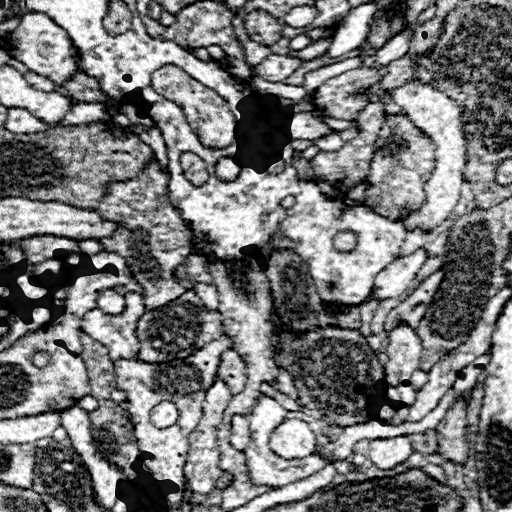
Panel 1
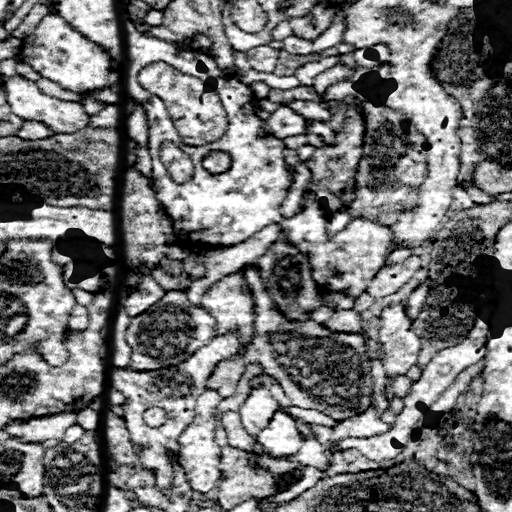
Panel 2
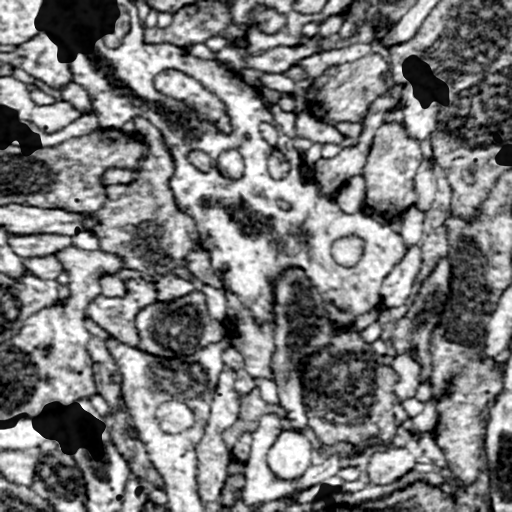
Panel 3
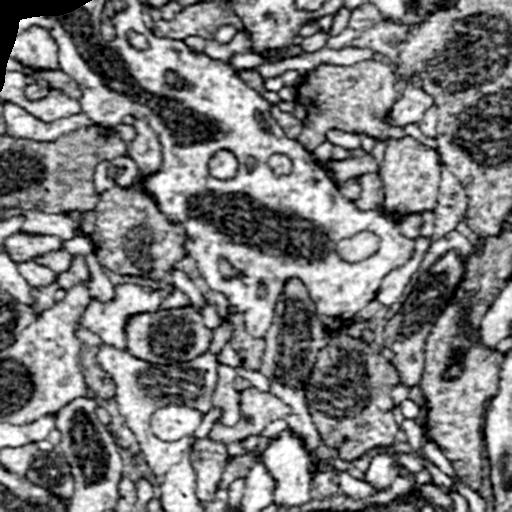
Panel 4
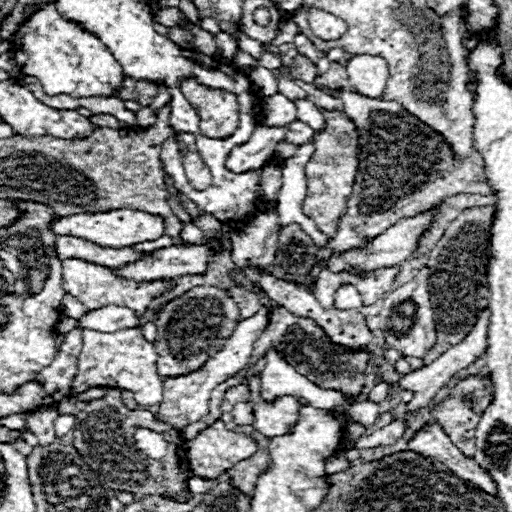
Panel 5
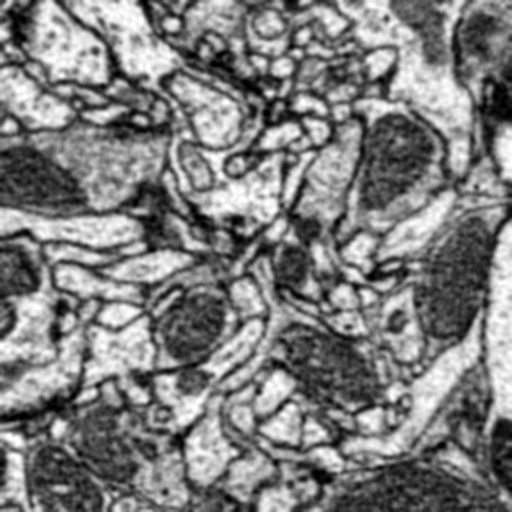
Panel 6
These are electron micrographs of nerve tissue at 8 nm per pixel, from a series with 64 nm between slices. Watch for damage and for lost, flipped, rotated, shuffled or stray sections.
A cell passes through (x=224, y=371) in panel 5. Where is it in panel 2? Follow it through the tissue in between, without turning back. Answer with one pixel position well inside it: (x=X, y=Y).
(x=176, y=391)

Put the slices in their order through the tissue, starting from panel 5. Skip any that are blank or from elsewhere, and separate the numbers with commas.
5, 6, 2, 1, 3, 4

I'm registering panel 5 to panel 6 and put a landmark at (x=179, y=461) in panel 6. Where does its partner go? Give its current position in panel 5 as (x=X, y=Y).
(x=186, y=461)

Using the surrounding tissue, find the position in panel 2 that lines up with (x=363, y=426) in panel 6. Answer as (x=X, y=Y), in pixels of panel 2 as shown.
(x=352, y=424)

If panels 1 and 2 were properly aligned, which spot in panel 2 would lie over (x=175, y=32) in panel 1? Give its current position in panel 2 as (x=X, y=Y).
(x=162, y=28)

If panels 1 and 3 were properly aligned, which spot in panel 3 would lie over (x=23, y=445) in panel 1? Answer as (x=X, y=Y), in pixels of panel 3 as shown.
(x=24, y=448)

